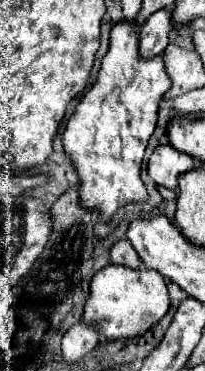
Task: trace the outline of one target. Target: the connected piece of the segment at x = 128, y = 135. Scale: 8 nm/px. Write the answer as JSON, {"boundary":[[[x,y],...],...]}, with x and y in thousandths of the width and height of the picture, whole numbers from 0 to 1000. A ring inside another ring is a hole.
{"boundary":[[[600,54],[541,81],[532,140],[502,151],[473,221],[366,286],[307,356],[307,404],[385,474],[395,555],[434,571],[473,566],[512,598],[590,555],[717,539],[717,512],[688,485],[688,431],[756,350],[776,275],[834,237],[795,156],[698,162],[678,151],[659,75],[649,59]]]}

